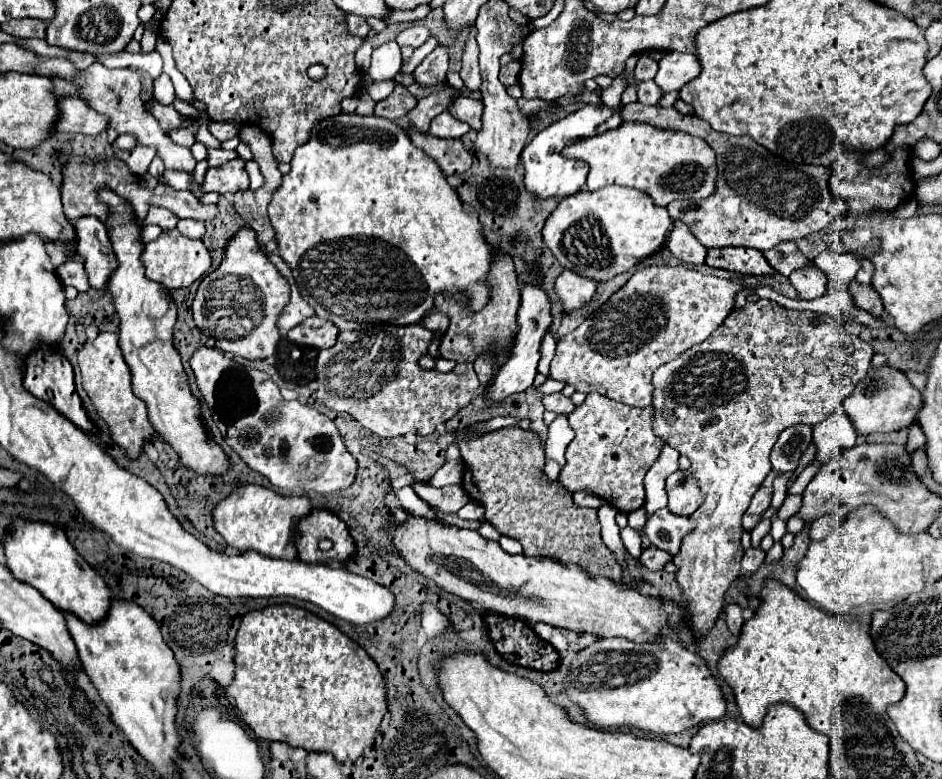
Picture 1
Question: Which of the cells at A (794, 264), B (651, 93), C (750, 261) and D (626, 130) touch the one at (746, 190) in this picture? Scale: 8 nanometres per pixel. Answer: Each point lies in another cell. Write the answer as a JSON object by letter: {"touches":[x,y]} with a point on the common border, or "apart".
{"A":{"touches":[779,243]},"B":{"touches":[647,104]},"C":{"touches":[737,246]},"D":{"touches":[690,135]}}

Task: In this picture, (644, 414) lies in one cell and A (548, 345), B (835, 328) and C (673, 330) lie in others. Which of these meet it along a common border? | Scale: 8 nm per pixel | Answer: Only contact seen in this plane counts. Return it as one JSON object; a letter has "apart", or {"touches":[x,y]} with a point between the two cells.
{"A":"apart","B":{"touches":[653,425]},"C":{"touches":[618,400]}}

